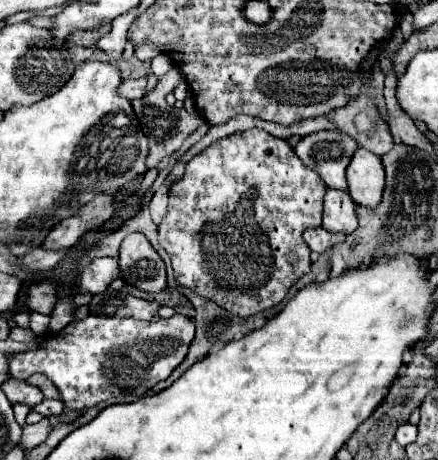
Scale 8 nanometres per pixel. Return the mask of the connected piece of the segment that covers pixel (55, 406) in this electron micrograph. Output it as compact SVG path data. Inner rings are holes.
M43 400L43 402L39 402L33 410L35 412L39 412L39 414L43 414L43 416L47 416L47 418L51 418L51 416L59 416L61 412L63 412L63 402L61 400Z

